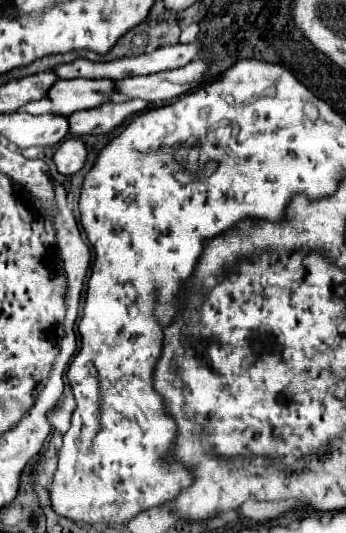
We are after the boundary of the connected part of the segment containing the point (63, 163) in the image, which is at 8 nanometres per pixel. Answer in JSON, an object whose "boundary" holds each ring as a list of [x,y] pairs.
{"boundary":[[[77,137],[65,139],[53,153],[53,161],[61,175],[75,175],[85,165],[85,159],[87,159],[87,147]]]}

